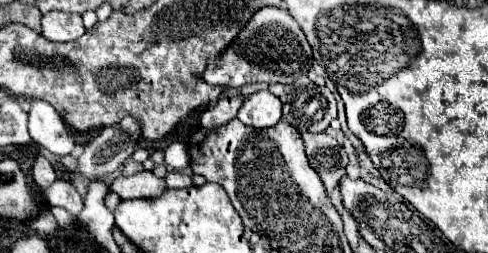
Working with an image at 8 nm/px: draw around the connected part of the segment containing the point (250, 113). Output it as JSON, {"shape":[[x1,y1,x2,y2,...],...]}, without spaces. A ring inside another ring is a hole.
{"shape":[[269,90,255,92,243,100,237,118,251,128,271,128,281,120,281,100]]}

